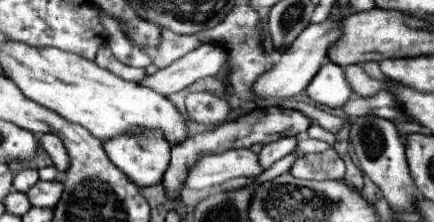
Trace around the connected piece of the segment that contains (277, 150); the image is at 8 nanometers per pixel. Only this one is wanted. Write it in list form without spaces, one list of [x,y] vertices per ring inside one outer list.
[[[285,137],[285,139],[273,141],[269,145],[263,145],[263,149],[259,151],[259,165],[263,169],[269,169],[275,161],[293,153],[295,151],[295,141],[297,141],[297,137]]]

